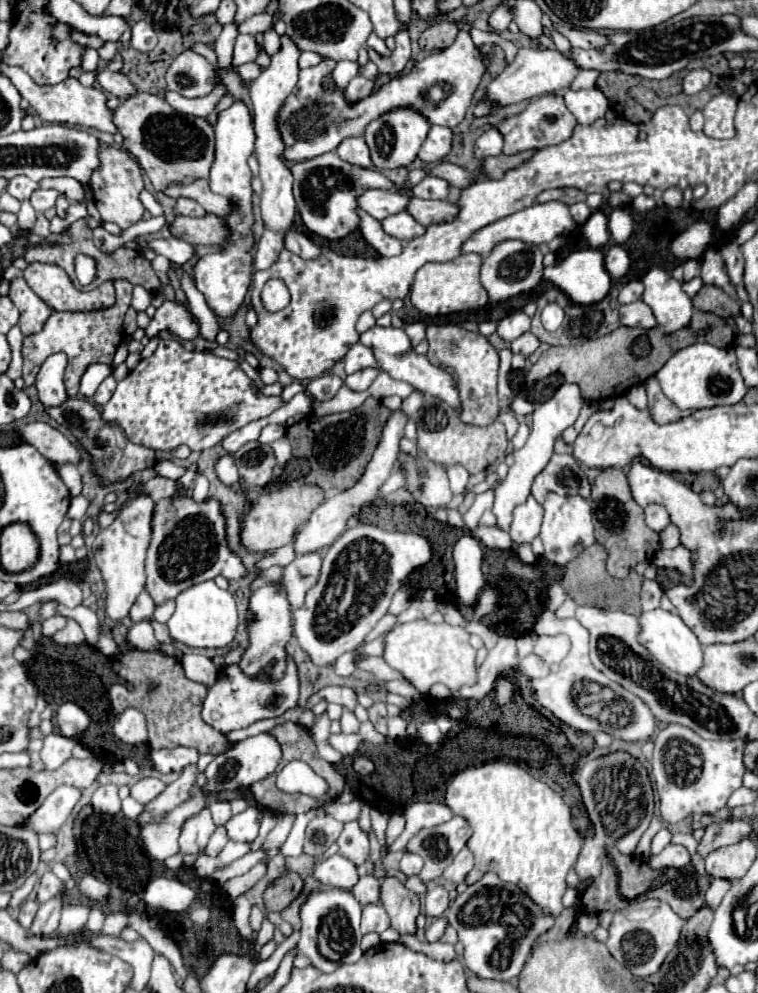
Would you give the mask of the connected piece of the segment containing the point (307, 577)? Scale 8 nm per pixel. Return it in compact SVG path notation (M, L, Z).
M319 553L299 555L293 563L289 563L285 567L283 585L285 585L287 601L293 609L299 609L299 605L303 605L305 593L319 579L319 569L321 569L321 555Z

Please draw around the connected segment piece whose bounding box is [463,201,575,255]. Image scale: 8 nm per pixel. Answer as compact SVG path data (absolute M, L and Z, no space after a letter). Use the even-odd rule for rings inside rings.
M547 201L547 203L535 203L523 211L517 211L509 217L503 217L487 227L483 227L479 233L475 233L475 237L471 237L469 241L463 243L463 253L479 253L479 255L487 255L491 253L491 249L495 245L499 245L501 241L507 239L519 239L523 243L529 245L541 245L541 243L549 243L551 239L563 235L565 231L571 231L575 227L575 221L569 215L569 207L561 201Z

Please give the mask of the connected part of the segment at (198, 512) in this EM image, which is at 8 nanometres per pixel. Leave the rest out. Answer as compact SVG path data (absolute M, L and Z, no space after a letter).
M153 477L147 483L143 483L141 489L143 495L151 497L155 507L153 507L153 535L151 535L151 543L149 543L149 551L147 551L147 585L145 589L151 593L153 601L157 605L161 605L167 599L175 599L183 589L189 589L195 583L203 583L209 579L215 579L217 575L223 575L231 581L239 581L247 575L247 567L243 563L243 559L233 553L229 549L227 543L227 533L225 533L225 513L223 513L223 505L209 505L209 501L201 501L197 503L193 497L189 497L179 481L175 479L165 479L165 477Z

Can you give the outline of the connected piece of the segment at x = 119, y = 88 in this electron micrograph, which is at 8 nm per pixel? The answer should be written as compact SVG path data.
M105 69L105 71L99 71L99 73L97 73L97 81L99 81L99 85L103 87L103 91L119 97L121 101L137 95L137 87L135 87L135 85L131 83L131 79L129 79L127 75L123 75L123 73L113 73L113 71Z

